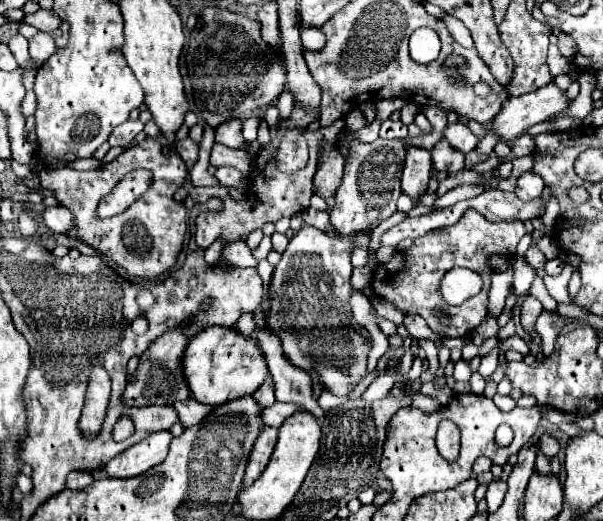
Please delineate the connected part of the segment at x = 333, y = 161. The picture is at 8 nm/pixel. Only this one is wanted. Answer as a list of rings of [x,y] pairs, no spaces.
[[[327,143],[323,145],[321,153],[323,153],[323,157],[321,157],[319,169],[317,169],[315,179],[313,179],[315,193],[319,197],[333,197],[339,183],[341,183],[341,177],[343,177],[345,159],[339,153],[339,149],[335,149],[333,145],[327,145]]]

